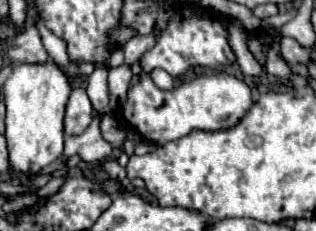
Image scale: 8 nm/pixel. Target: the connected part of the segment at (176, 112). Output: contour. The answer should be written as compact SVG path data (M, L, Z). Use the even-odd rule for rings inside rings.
M140 73L140 81L128 89L126 103L118 111L120 123L140 135L146 143L168 143L188 135L194 129L202 131L220 131L236 125L252 105L250 87L228 73L198 75L192 81L182 81L170 91L162 91L154 85L148 73Z

